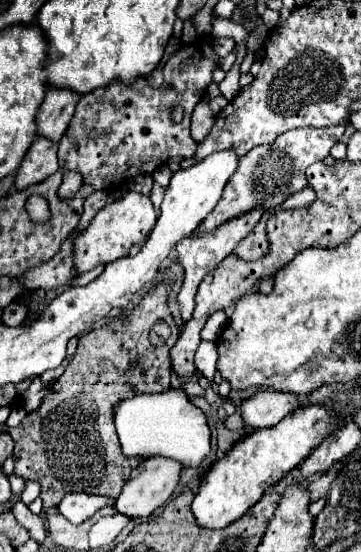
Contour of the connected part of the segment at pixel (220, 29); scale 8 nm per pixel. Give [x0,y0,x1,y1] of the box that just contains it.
[212,17,250,43]

